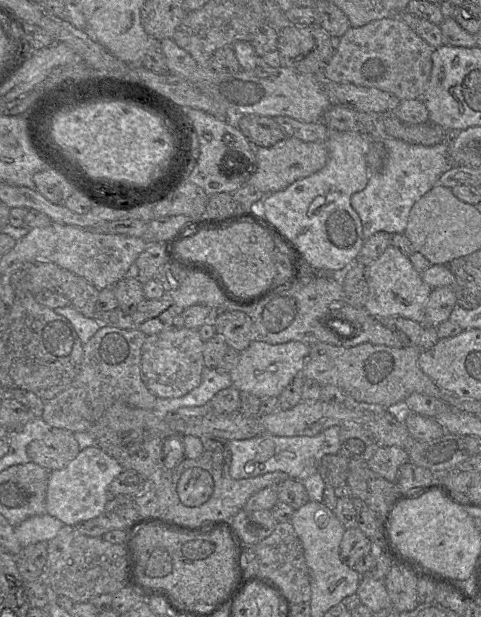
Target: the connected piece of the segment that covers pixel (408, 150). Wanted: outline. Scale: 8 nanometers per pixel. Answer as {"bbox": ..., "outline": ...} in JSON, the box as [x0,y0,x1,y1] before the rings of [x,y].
{"bbox":[350,137,452,239],"outline":[[[392,137],[380,138],[380,141],[386,149],[385,165],[380,171],[371,172],[366,187],[350,199],[351,206],[360,217],[364,239],[377,232],[403,233],[414,203],[452,167],[447,143],[423,146]]]}

